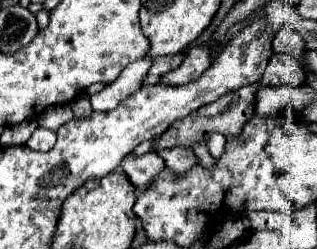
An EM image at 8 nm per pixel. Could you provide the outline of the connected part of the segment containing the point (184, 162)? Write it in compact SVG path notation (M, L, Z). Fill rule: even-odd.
M185 147L161 149L161 151L157 151L157 155L165 161L165 165L169 169L173 169L179 175L183 175L185 171L189 171L197 163L197 157L193 155L193 151L191 149L185 149Z

